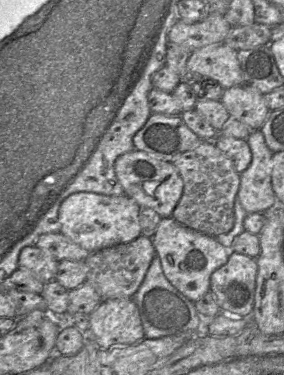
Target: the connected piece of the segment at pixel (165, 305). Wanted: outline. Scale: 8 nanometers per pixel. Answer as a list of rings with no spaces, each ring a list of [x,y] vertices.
[[[156,255],[133,300],[140,313],[145,338],[157,339],[181,333],[206,333],[205,320],[197,312],[194,302],[182,295],[168,281],[163,273],[161,261]]]

